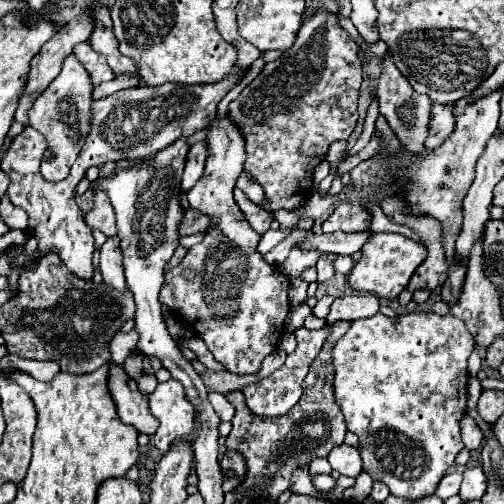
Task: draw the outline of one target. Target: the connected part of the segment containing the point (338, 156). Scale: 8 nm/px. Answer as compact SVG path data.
M339 140L339 142L333 142L330 145L325 159L329 163L337 163L343 159L346 154L348 143L345 140Z

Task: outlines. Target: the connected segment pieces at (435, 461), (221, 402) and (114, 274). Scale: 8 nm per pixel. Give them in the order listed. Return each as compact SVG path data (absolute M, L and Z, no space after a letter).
M417 310L417 312L409 312L399 316L397 320L377 312L371 318L365 320L355 320L351 324L351 328L345 332L343 338L337 340L337 344L333 346L333 368L335 368L335 378L333 378L333 392L335 392L335 402L339 404L345 422L347 422L347 430L359 436L359 452L361 452L361 460L363 460L363 470L373 478L379 480L383 484L389 486L393 496L403 496L409 500L417 500L423 496L431 496L439 484L439 480L443 478L443 474L453 466L455 456L459 454L459 450L463 448L463 440L459 436L459 420L465 416L467 412L467 382L469 382L469 372L467 372L467 358L475 348L475 340L473 334L465 328L465 324L455 318L453 314L435 314L435 312L425 312L425 310Z
M211 392L211 394L209 394L209 402L211 402L211 406L215 408L215 412L219 414L221 420L227 420L227 422L229 422L229 420L235 416L235 408L233 408L233 404L231 404L223 394Z
M107 238L107 242L101 246L101 274L103 282L119 292L125 290L125 276L123 276L123 262L121 262L121 250L119 250L119 238Z

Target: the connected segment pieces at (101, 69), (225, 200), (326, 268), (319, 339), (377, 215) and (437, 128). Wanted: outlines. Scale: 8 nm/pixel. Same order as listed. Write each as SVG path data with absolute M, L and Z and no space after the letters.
M81 42L73 48L73 54L77 56L77 60L85 66L85 70L91 76L91 84L93 88L97 88L101 82L109 82L113 80L113 70L109 68L105 56L97 54L95 50L91 50L91 46L87 42Z
M225 116L211 124L207 144L209 156L203 176L187 192L187 202L191 208L207 214L211 226L205 230L203 240L191 246L185 258L165 274L159 302L193 328L225 370L251 374L261 368L263 358L279 344L289 312L289 280L277 266L265 262L257 250L261 234L249 226L233 200L233 188L245 162L241 132Z
M321 258L317 262L317 282L323 284L323 282L331 280L333 274L335 274L335 270L333 270L333 264L331 264L331 258Z
M297 328L295 336L297 339L297 347L295 352L291 352L285 360L285 364L275 370L271 376L267 376L265 380L251 384L247 388L243 388L247 406L253 414L257 416L283 416L291 406L295 406L301 398L301 382L309 372L309 364L313 362L313 358L319 354L323 342L325 342L325 334L329 334L329 328L321 328L321 330L307 330L307 328Z
M368 204L371 208L372 212L372 223L370 226L370 230L373 233L379 233L379 232L393 232L393 233L400 233L404 236L407 236L408 238L411 238L412 240L415 240L417 242L420 242L419 236L417 236L413 230L411 230L409 227L405 225L399 225L395 224L394 222L391 222L385 216L381 208L377 205L371 205Z
M435 104L433 106L433 132L429 134L429 140L425 142L425 146L431 150L439 148L443 140L453 134L453 130L455 130L455 116L453 116L451 106Z

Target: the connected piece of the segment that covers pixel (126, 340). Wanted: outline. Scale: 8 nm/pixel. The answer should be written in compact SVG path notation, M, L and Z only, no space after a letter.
M131 330L129 334L117 332L117 334L113 336L113 340L109 342L111 358L113 358L115 362L123 364L123 360L127 358L127 354L129 354L131 350L135 350L135 346L137 346L137 332L135 332L135 330Z

